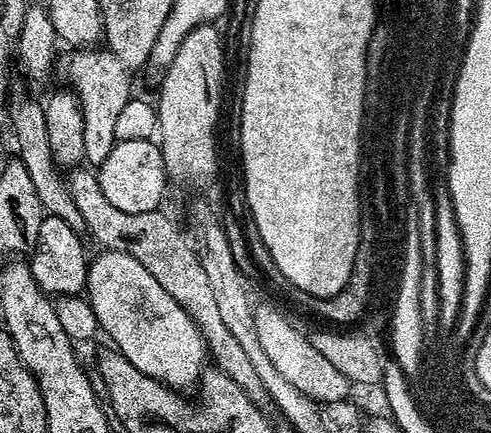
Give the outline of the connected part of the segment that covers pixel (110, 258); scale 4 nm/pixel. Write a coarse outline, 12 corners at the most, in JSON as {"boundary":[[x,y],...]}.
{"boundary":[[124,250],[86,268],[99,331],[179,392],[201,379],[188,311]]}

